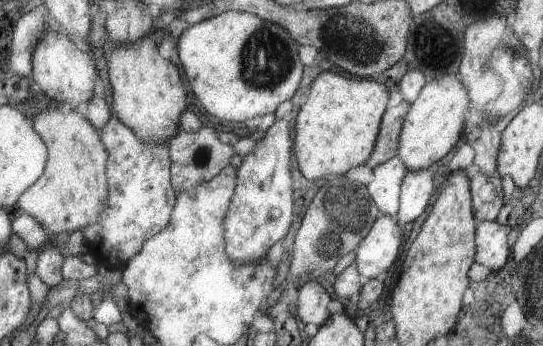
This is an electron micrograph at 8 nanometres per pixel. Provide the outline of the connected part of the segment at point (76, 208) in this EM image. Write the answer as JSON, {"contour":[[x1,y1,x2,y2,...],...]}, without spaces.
{"contour":[[44,101,40,111,36,115,32,113,32,119,36,131,50,147,50,161,46,175,42,175,42,179,22,195,18,205,24,209,24,213,42,221,56,241,58,235,78,233,100,221,102,211,110,201,110,151,106,149,100,131,94,129,82,109,66,109]]}

